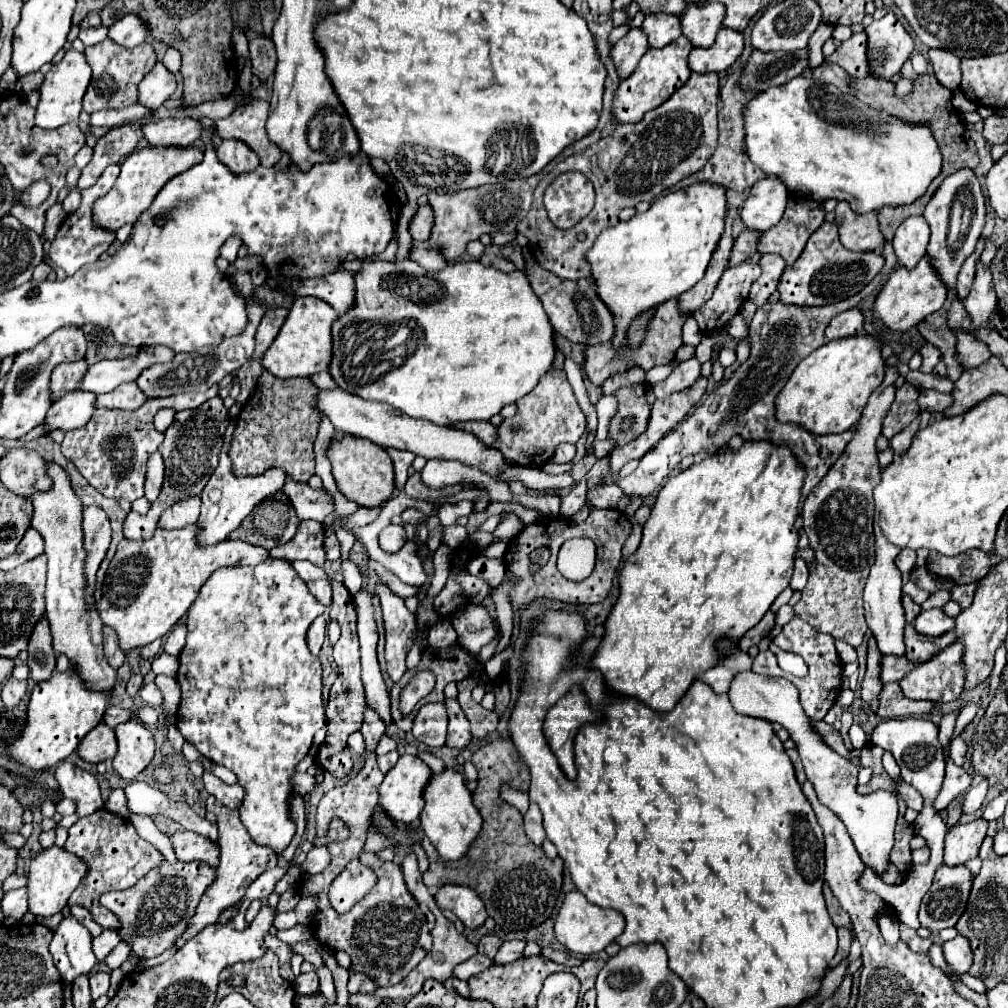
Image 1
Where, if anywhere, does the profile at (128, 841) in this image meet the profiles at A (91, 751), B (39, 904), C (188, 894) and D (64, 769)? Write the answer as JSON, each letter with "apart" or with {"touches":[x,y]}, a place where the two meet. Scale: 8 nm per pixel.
{"A":"apart","B":{"touches":[85,870]},"C":{"touches":[123,889]},"D":{"touches":[92,813]}}

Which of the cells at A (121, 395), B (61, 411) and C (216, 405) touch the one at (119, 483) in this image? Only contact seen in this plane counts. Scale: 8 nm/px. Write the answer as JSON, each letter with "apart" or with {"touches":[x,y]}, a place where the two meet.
{"A":{"touches":[122,409]},"B":{"touches":[84,425]},"C":{"touches":[199,406]}}

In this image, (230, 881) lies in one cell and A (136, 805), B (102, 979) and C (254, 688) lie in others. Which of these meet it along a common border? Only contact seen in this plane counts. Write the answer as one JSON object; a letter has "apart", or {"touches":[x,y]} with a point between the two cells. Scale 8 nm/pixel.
{"A":{"touches":[218,832]},"B":"apart","C":{"touches":[251,836]}}

